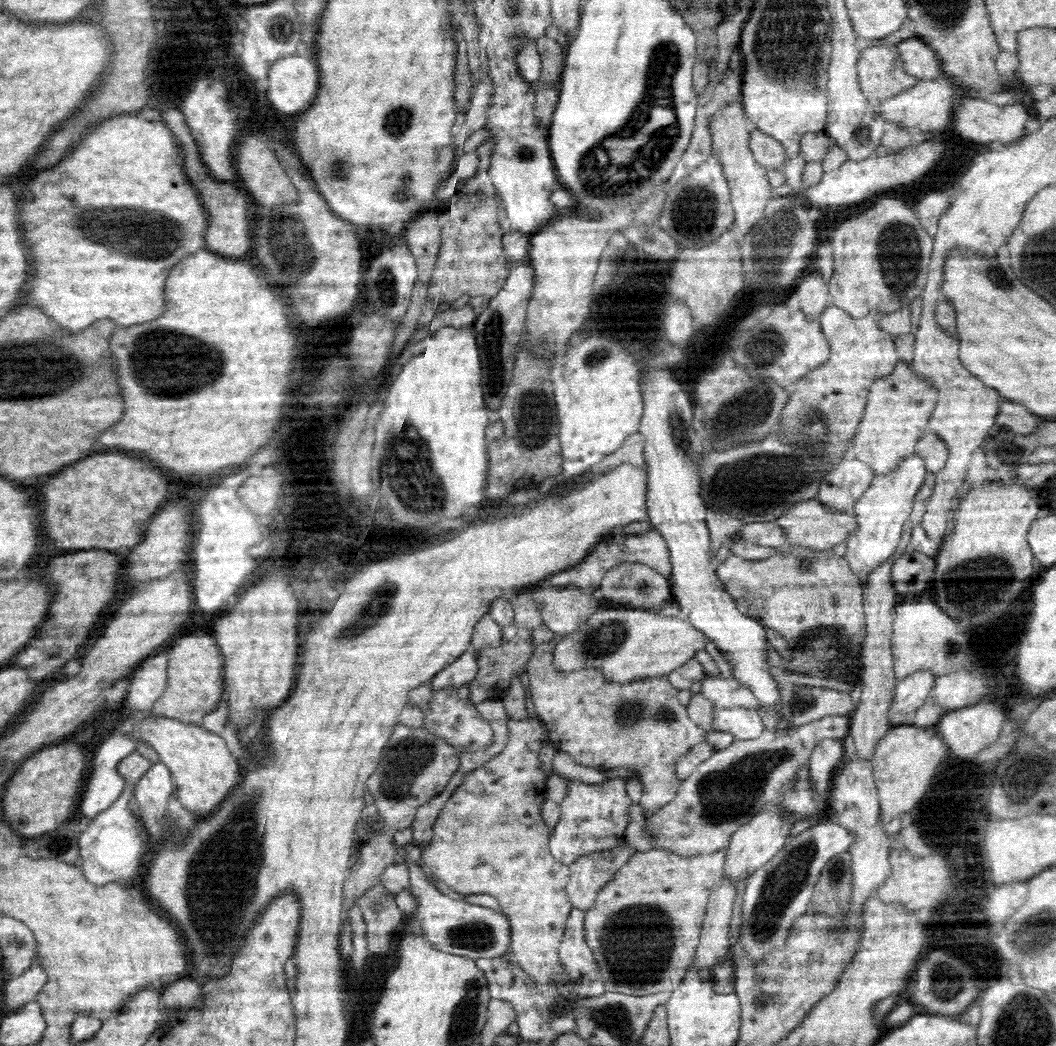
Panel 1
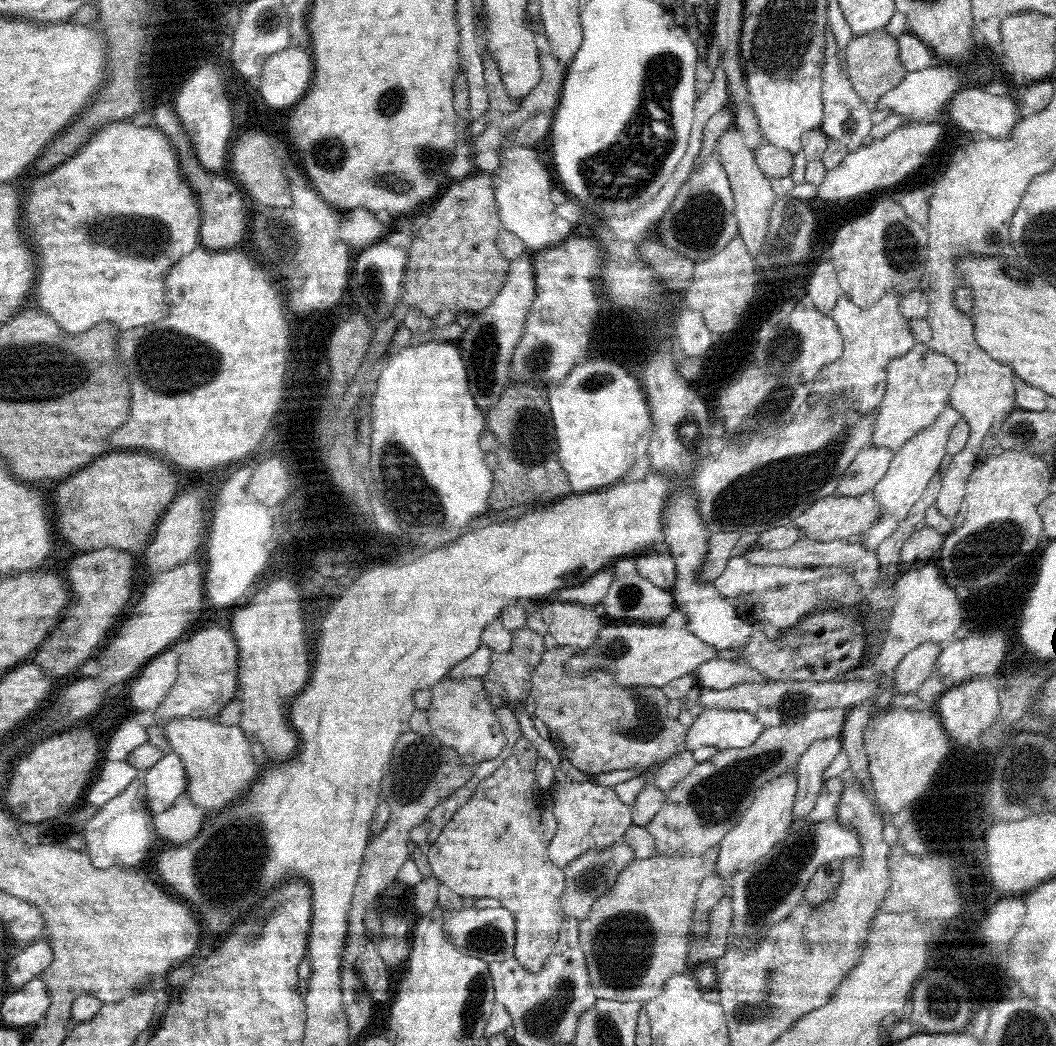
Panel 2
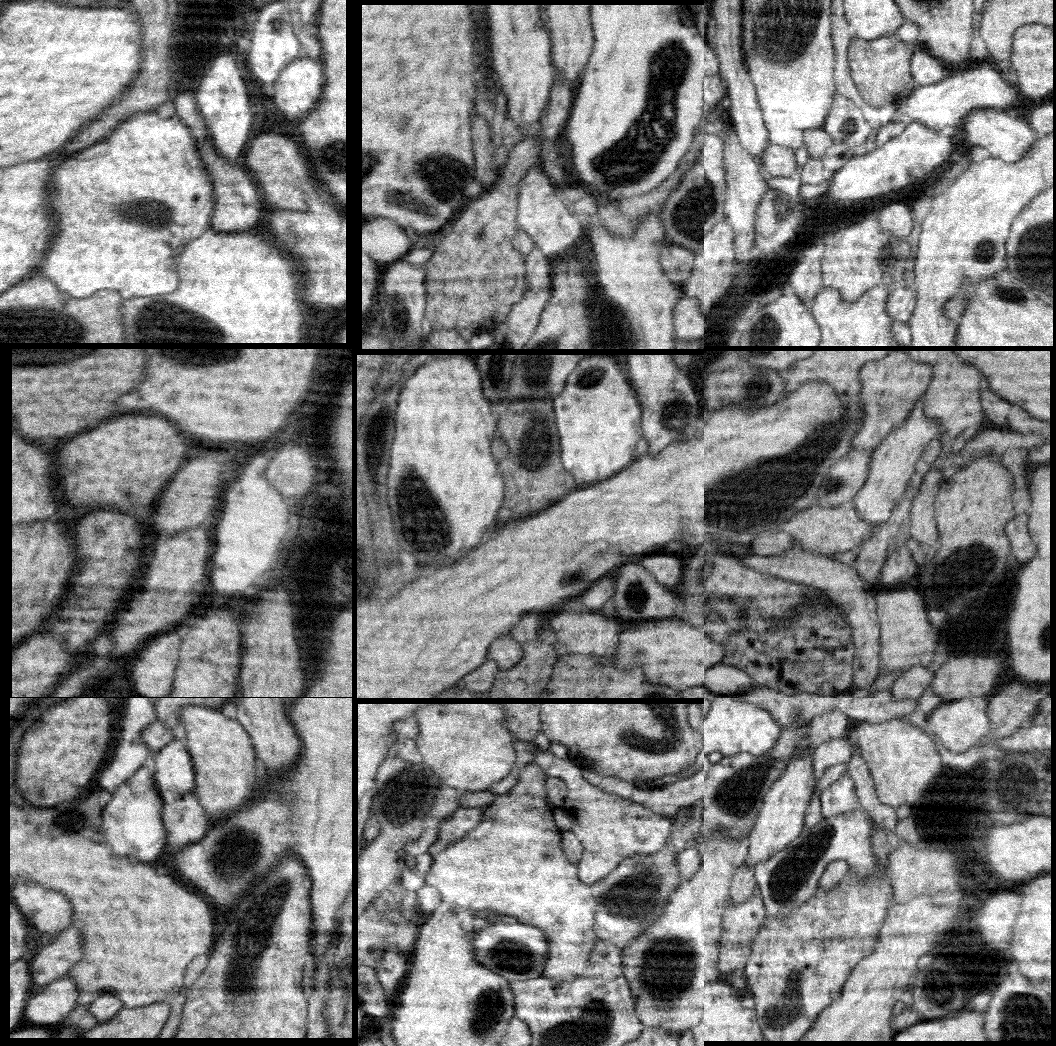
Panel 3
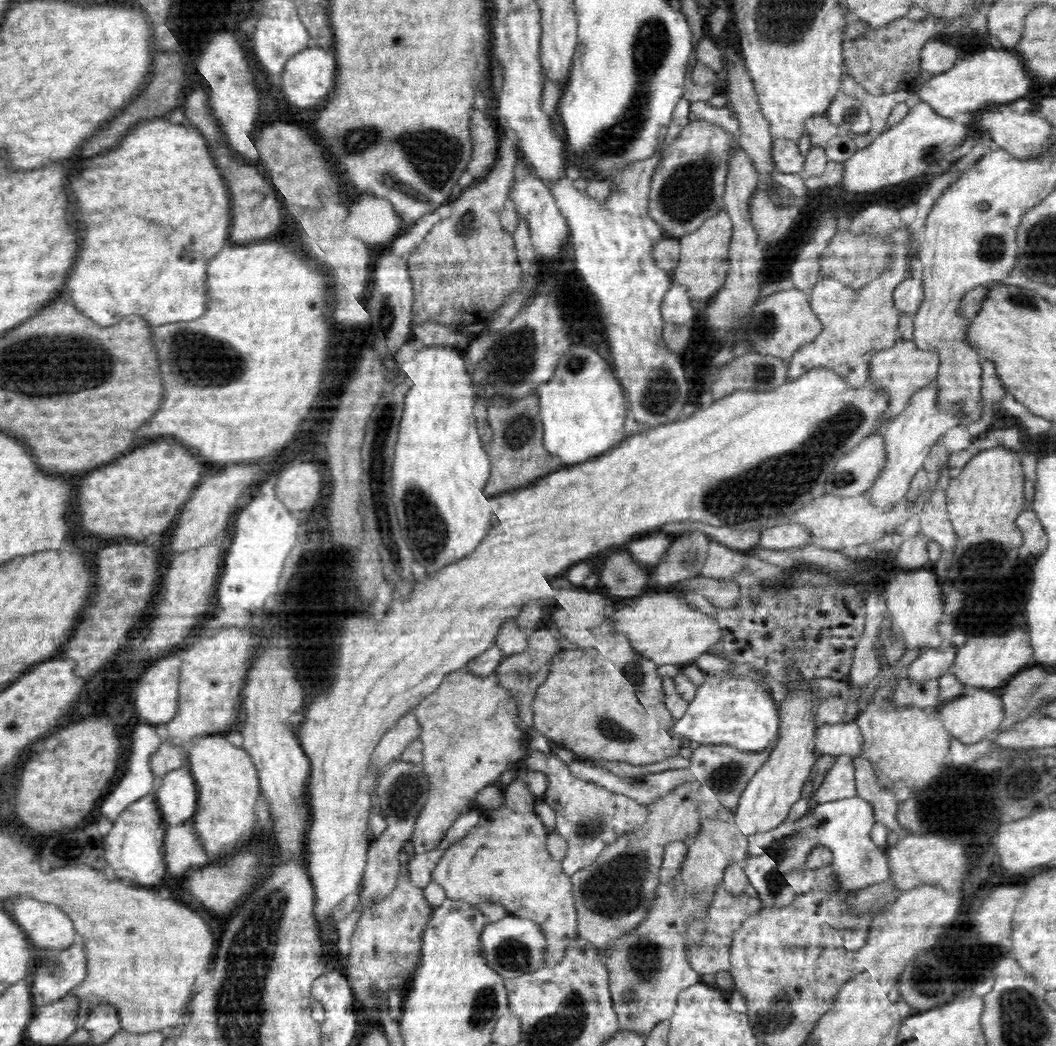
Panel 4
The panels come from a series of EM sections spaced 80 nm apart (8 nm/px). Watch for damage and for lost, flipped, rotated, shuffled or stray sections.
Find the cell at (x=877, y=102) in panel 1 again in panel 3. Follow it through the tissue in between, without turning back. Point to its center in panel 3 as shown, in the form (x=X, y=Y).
(x=881, y=70)

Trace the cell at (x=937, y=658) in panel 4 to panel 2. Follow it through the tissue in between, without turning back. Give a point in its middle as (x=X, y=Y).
(x=917, y=666)

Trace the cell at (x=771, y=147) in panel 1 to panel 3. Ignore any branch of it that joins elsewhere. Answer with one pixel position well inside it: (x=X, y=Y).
(x=780, y=161)

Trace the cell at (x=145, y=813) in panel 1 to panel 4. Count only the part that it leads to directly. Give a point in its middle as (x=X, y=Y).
(x=178, y=796)

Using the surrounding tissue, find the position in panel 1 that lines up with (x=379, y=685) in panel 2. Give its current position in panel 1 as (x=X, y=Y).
(x=367, y=686)

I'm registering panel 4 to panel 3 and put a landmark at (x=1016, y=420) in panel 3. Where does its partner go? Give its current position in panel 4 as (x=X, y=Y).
(x=1022, y=420)

